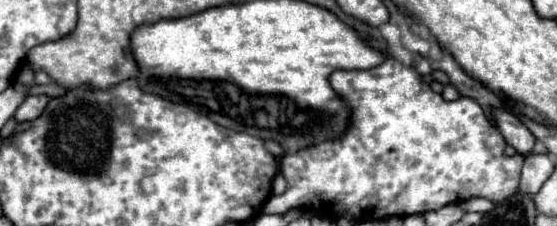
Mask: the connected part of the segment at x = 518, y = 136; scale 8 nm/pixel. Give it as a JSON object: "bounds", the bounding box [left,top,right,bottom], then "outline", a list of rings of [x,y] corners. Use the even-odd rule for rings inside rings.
{"bounds":[493,109,535,155],"outline":[[[495,109],[493,117],[497,121],[497,127],[501,131],[501,135],[505,137],[505,141],[521,155],[529,155],[533,151],[535,145],[535,137],[533,133],[511,113],[503,111],[503,109]]]}

